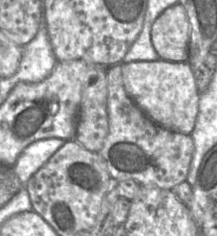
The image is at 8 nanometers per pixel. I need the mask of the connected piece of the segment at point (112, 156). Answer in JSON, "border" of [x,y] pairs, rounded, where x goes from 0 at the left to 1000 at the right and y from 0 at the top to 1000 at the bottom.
{"border":[[[558,271],[498,284],[493,335],[502,555],[452,648],[479,674],[512,754],[525,767],[613,758],[650,788],[760,805],[793,805],[862,767],[894,648],[880,572],[760,547],[668,487],[576,381]]]}

